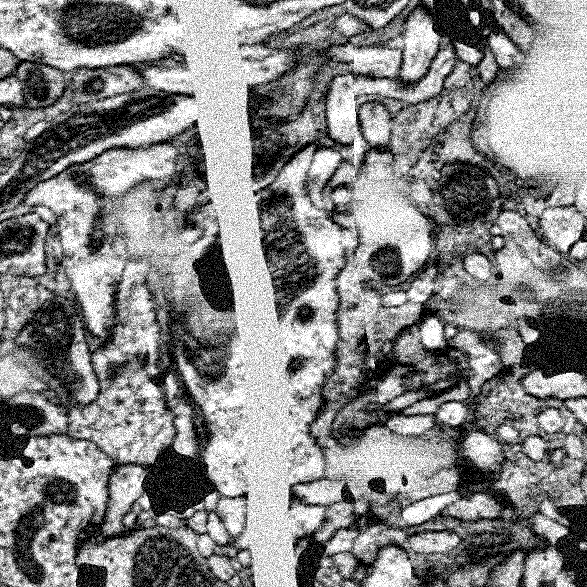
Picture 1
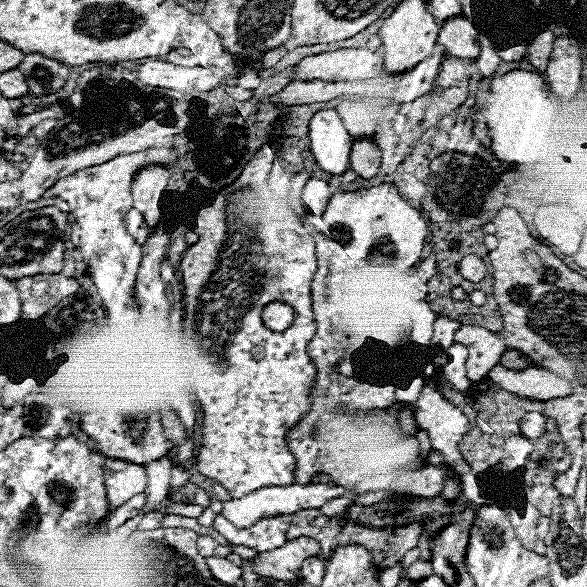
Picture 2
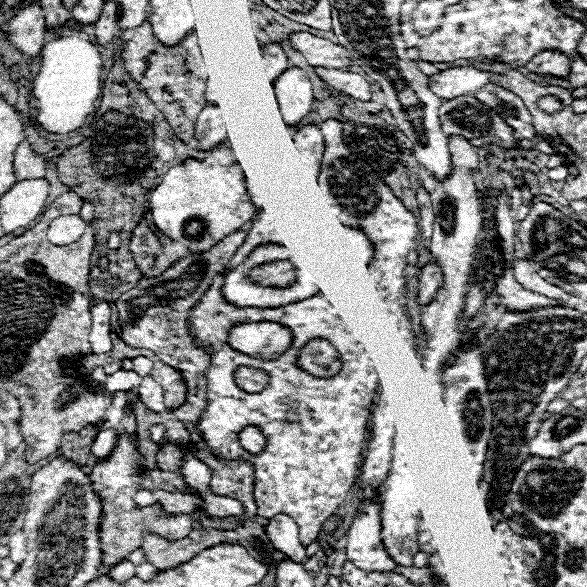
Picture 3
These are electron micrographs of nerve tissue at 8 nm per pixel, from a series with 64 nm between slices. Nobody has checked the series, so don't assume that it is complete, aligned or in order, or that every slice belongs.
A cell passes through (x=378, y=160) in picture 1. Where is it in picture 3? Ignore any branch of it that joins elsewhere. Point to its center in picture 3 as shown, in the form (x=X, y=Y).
(x=212, y=124)

